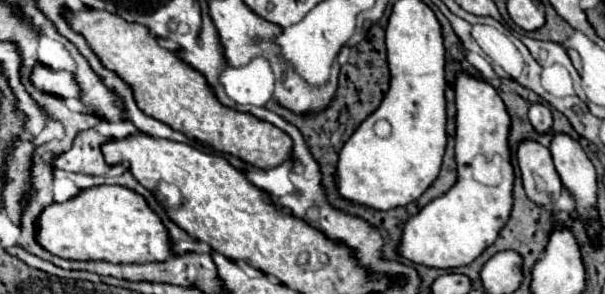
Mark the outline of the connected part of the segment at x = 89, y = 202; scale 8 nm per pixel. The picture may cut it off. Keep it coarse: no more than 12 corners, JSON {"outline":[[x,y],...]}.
{"outline":[[125,186],[51,204],[37,242],[69,260],[165,262],[161,218]]}

